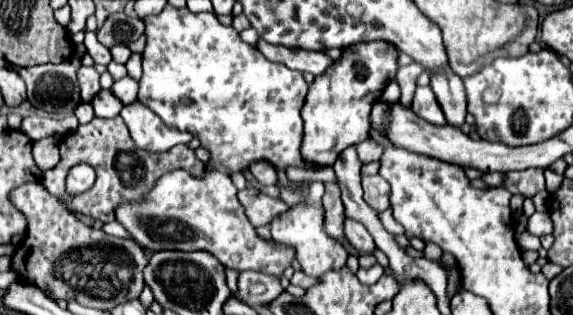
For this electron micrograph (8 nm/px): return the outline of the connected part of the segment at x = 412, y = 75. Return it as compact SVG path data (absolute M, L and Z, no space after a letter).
M412 63L412 65L406 65L406 67L400 67L400 69L398 69L396 83L400 85L400 91L402 91L400 103L402 103L404 107L410 107L412 97L414 97L414 91L416 91L416 79L418 79L418 75L420 75L422 71L424 71L424 69L422 69L422 65L418 65L418 63Z

